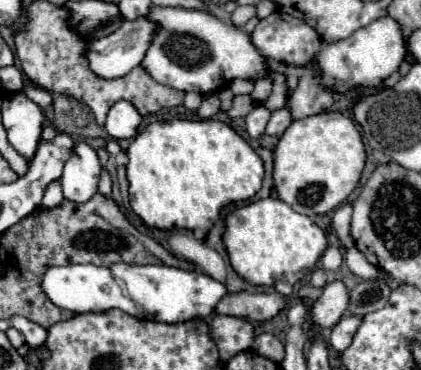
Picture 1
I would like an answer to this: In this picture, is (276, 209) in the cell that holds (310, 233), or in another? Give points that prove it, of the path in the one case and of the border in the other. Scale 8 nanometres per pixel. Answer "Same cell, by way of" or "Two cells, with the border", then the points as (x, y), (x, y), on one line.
Same cell, by way of (290, 226)

